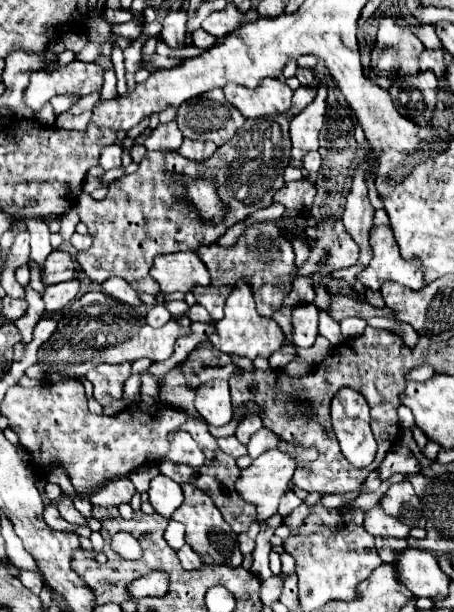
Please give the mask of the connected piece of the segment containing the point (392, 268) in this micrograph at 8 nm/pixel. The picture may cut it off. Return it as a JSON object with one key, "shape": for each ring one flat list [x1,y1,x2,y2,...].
{"shape":[[374,226,370,232,372,260,368,268,364,268,356,278,370,290,380,290,382,282,394,280,410,290,418,290,424,286,422,266,418,262,404,262,394,240,390,226]]}

